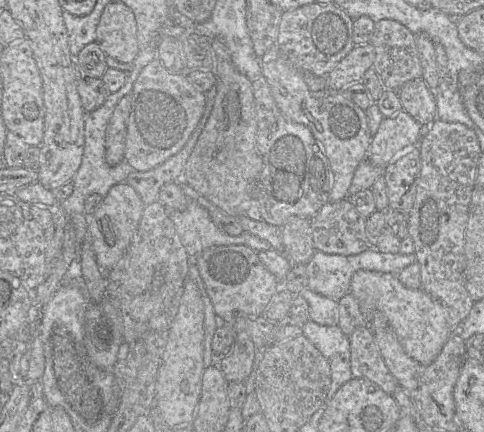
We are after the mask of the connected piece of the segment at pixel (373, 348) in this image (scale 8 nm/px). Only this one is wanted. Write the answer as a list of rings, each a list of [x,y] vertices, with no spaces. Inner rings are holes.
[[[369,326],[356,328],[349,335],[349,343],[352,377],[367,378],[393,396],[398,384],[386,367]]]

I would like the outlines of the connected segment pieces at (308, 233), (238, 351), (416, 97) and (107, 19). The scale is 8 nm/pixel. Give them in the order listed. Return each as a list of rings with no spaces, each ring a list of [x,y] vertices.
[[[293,217],[282,227],[283,253],[293,266],[306,265],[315,252],[310,219]]]
[[[237,334],[230,353],[215,366],[228,383],[245,382],[252,371],[255,353],[253,341],[245,334]]]
[[[423,79],[408,81],[397,94],[402,109],[423,128],[429,127],[437,119],[435,91],[431,90]]]
[[[123,2],[108,3],[96,28],[96,41],[105,55],[132,63],[139,53],[138,30],[133,11]]]

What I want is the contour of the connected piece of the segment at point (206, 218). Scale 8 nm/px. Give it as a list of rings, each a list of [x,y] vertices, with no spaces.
[[[190,202],[186,210],[167,209],[180,241],[191,258],[198,257],[212,246],[244,245],[256,252],[272,250],[271,245],[248,233],[230,236],[219,229],[209,213],[196,202]]]

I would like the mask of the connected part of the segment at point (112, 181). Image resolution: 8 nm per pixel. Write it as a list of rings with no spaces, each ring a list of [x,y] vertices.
[[[133,69],[130,72],[126,72],[128,76],[124,85],[118,91],[110,93],[99,108],[85,114],[84,153],[81,165],[73,178],[74,190],[69,198],[59,203],[60,208],[69,216],[70,226],[75,230],[77,240],[81,244],[89,240],[89,221],[91,216],[87,216],[84,211],[86,199],[92,194],[99,194],[104,199],[113,186],[126,183],[129,174],[132,171],[136,171],[125,159],[115,166],[108,165],[105,159],[105,133],[115,106],[133,88],[134,79],[138,71],[139,69]]]

